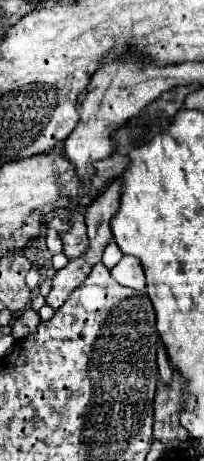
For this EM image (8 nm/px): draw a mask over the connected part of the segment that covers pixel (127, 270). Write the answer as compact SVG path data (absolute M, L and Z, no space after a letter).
M122 256L122 260L110 270L110 274L122 286L130 286L134 290L146 288L144 270L142 270L142 264L136 256Z

